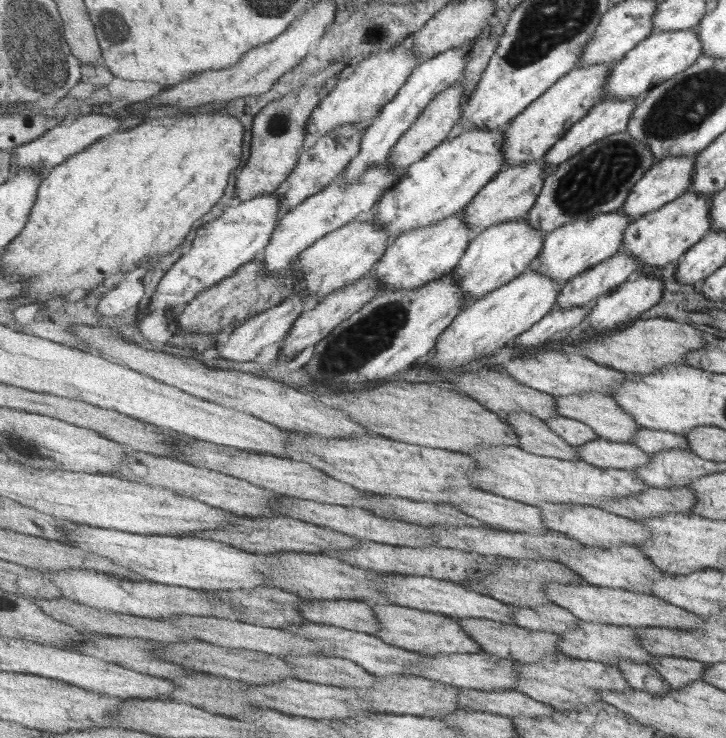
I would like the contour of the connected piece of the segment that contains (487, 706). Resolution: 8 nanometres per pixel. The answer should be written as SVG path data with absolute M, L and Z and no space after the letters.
M460 688L460 703L473 711L482 711L508 717L553 716L556 708L533 700L527 694L514 690L488 692L485 690Z

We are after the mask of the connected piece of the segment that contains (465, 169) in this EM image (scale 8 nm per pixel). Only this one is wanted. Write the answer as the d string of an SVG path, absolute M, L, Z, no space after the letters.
M475 126L465 132L457 131L443 144L427 154L423 160L412 164L397 184L386 190L386 194L378 200L373 210L376 224L388 232L391 244L397 240L398 235L402 235L405 231L425 228L450 216L461 214L478 195L478 192L481 192L501 170L505 169L506 156L502 151L505 140L505 130L481 130Z

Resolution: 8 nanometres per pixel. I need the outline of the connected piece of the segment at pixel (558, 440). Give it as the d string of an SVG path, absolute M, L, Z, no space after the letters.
M528 413L503 414L519 436L519 447L543 457L561 460L579 460L577 447L569 445L547 422Z

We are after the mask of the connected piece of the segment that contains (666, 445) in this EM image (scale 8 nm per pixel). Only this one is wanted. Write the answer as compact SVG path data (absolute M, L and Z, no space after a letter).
M645 428L639 429L639 432L635 433L635 437L629 441L629 444L639 446L641 450L645 450L650 455L672 449L689 451L689 442L687 442L685 435Z

